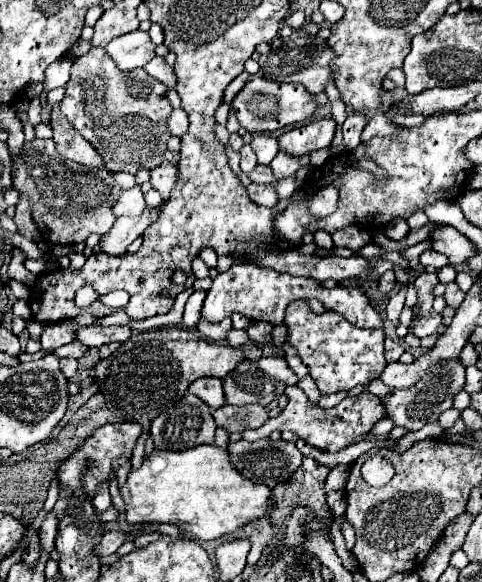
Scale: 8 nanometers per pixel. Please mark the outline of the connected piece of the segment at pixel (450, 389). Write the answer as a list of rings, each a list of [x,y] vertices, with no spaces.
[[[448,360],[444,364],[436,364],[428,372],[428,376],[424,376],[410,390],[390,388],[384,382],[380,382],[380,378],[376,378],[366,386],[366,392],[382,398],[384,408],[386,408],[386,418],[394,420],[394,426],[402,426],[402,428],[414,432],[414,430],[420,430],[428,420],[438,420],[438,416],[444,410],[452,408],[454,394],[460,392],[462,388],[464,388],[464,366],[458,360]]]

